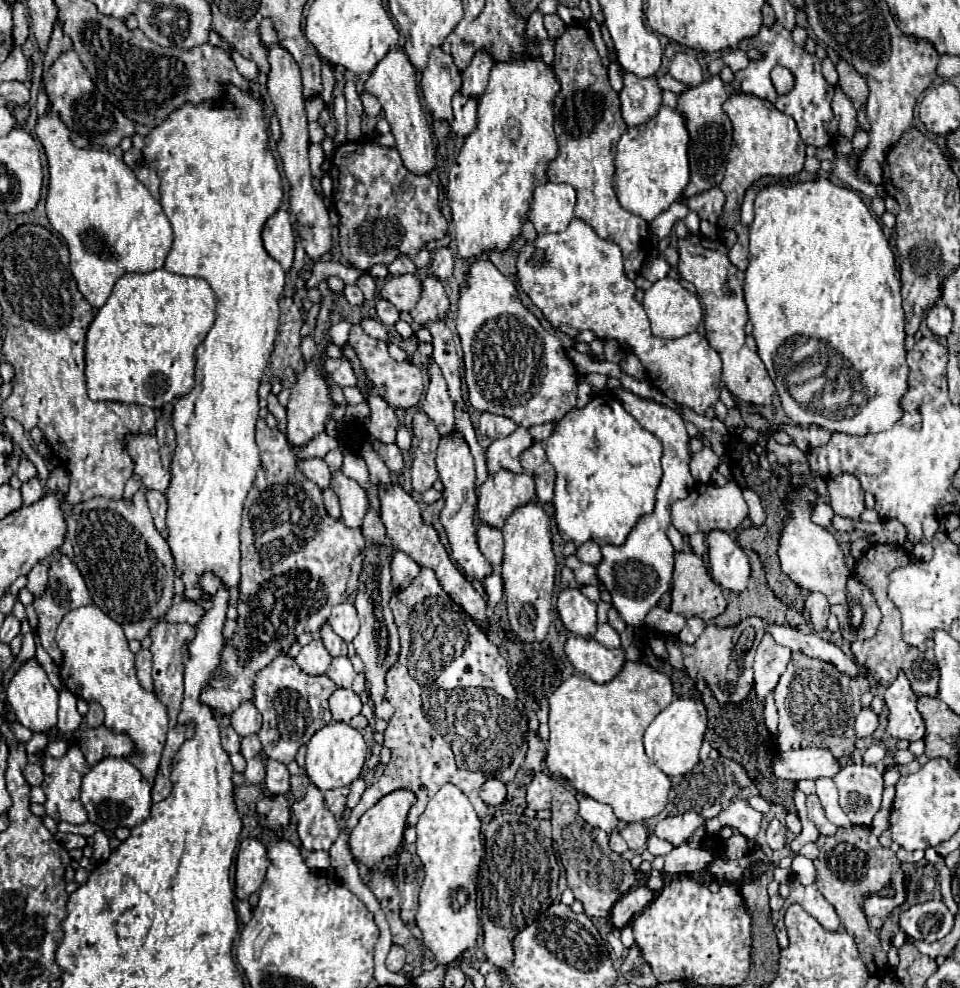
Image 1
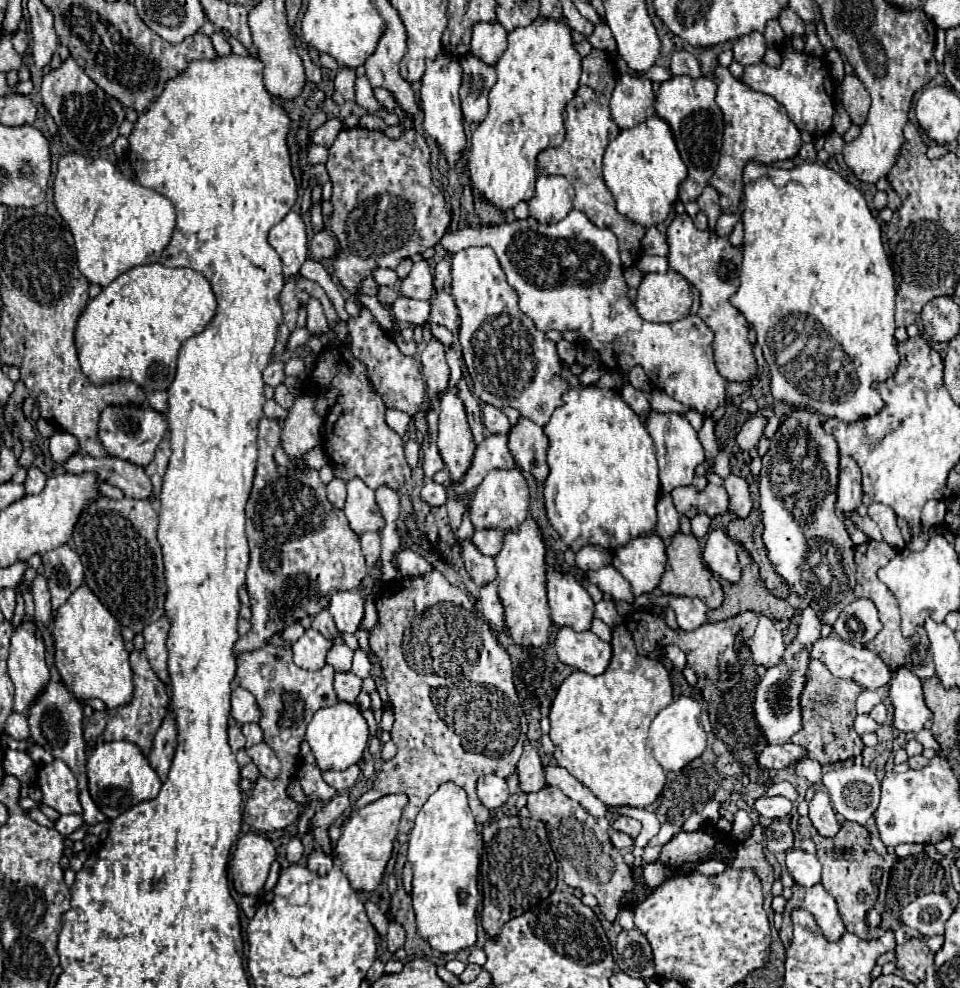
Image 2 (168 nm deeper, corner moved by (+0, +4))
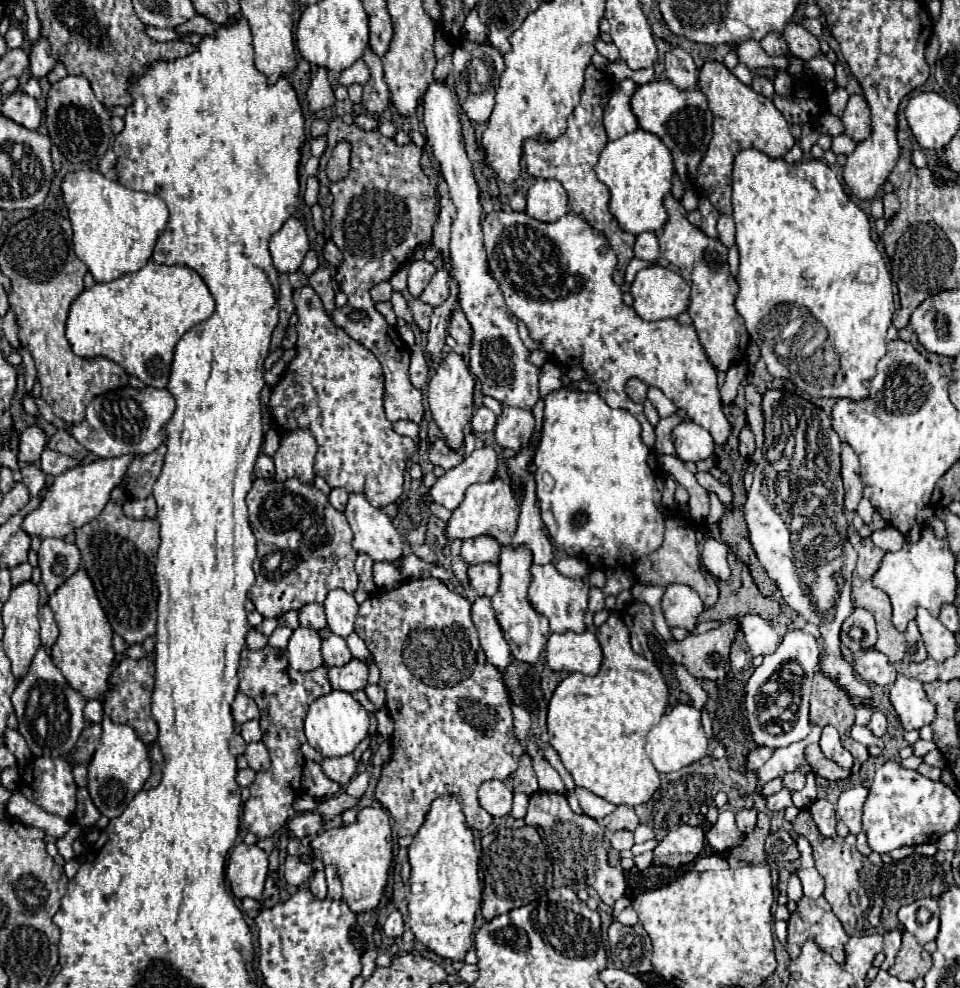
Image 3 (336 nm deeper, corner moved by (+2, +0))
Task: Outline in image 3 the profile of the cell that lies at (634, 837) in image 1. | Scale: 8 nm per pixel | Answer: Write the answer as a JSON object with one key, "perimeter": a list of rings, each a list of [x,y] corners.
{"perimeter":[[[619,805],[615,809],[615,813],[607,815],[603,819],[605,827],[609,831],[621,831],[621,829],[627,829],[627,831],[635,831],[635,827],[639,825],[639,819],[635,815],[635,811],[631,807],[625,807],[625,805]]]}

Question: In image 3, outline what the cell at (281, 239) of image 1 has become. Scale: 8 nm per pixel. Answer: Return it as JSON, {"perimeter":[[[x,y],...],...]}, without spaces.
{"perimeter":[[[291,217],[271,239],[269,251],[279,273],[293,273],[303,263],[309,251],[309,237],[299,219]]]}

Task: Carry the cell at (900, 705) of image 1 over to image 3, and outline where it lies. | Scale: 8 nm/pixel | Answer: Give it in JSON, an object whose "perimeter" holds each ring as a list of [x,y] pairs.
{"perimeter":[[[899,675],[891,687],[889,699],[905,731],[921,729],[923,725],[931,725],[935,719],[935,707],[929,703],[921,681]]]}

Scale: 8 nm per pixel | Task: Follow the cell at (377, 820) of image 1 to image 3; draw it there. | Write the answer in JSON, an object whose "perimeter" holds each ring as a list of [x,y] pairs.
{"perimeter":[[[365,807],[357,813],[357,819],[351,825],[321,831],[309,845],[325,865],[337,865],[339,879],[343,883],[343,899],[353,913],[365,913],[379,905],[383,889],[387,885],[387,871],[393,859],[391,815],[387,809]]]}

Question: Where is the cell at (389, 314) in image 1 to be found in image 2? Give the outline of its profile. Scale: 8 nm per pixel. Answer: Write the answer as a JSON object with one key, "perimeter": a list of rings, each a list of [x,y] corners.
{"perimeter":[[[399,297],[393,307],[393,315],[397,321],[409,323],[409,325],[429,325],[429,313],[431,313],[431,303],[429,301],[419,301],[419,299],[409,299],[409,297]]]}

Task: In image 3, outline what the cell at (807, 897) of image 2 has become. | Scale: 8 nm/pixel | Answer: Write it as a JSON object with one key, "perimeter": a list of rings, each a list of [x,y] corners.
{"perimeter":[[[801,897],[797,901],[797,909],[791,913],[789,921],[787,921],[787,943],[785,943],[785,949],[787,953],[795,959],[799,953],[801,953],[801,945],[807,941],[807,939],[813,939],[825,953],[829,953],[837,963],[843,963],[845,959],[845,943],[849,939],[849,935],[845,933],[845,929],[841,927],[841,921],[833,915],[831,911],[831,905],[827,903],[825,897],[819,897],[819,899],[809,899],[809,897]]]}

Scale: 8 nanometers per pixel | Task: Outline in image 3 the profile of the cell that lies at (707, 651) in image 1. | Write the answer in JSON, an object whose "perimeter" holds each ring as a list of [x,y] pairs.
{"perimeter":[[[731,619],[727,623],[721,623],[717,629],[685,637],[679,643],[675,641],[675,645],[663,643],[663,647],[667,655],[673,661],[683,663],[695,679],[719,681],[725,679],[729,667],[729,649],[731,649],[729,633],[733,641],[737,629],[739,629],[737,619]]]}

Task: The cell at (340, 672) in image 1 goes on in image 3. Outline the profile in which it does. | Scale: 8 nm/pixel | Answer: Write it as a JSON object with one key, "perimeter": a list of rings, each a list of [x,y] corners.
{"perimeter":[[[331,635],[329,639],[323,641],[321,645],[321,655],[325,659],[325,665],[327,667],[335,667],[335,665],[345,665],[347,661],[351,661],[351,651],[345,643],[343,637],[339,635]]]}

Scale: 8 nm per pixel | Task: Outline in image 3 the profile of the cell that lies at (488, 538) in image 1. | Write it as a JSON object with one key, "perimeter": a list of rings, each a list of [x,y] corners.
{"perimeter":[[[487,535],[481,537],[473,537],[463,541],[461,547],[461,557],[465,559],[465,563],[497,563],[499,561],[499,549],[501,545]]]}

